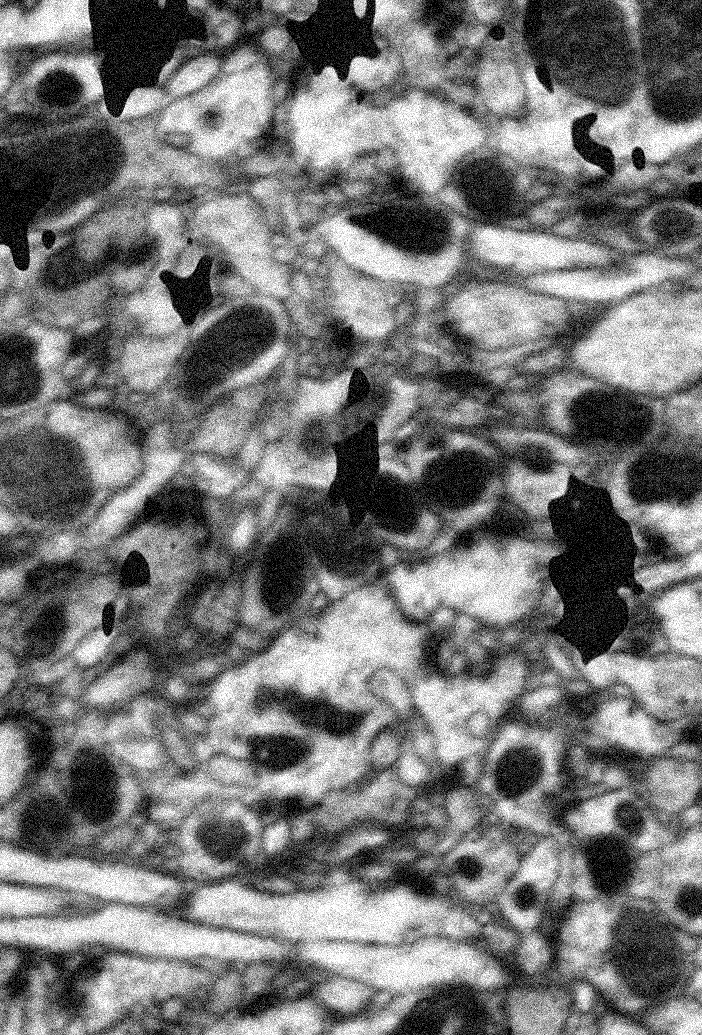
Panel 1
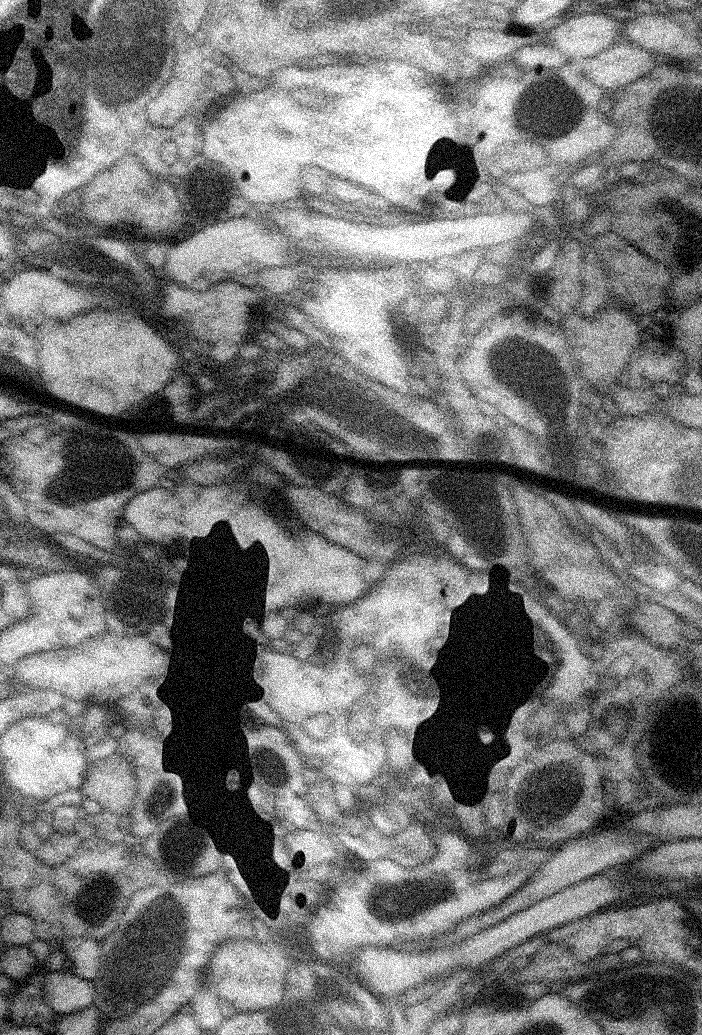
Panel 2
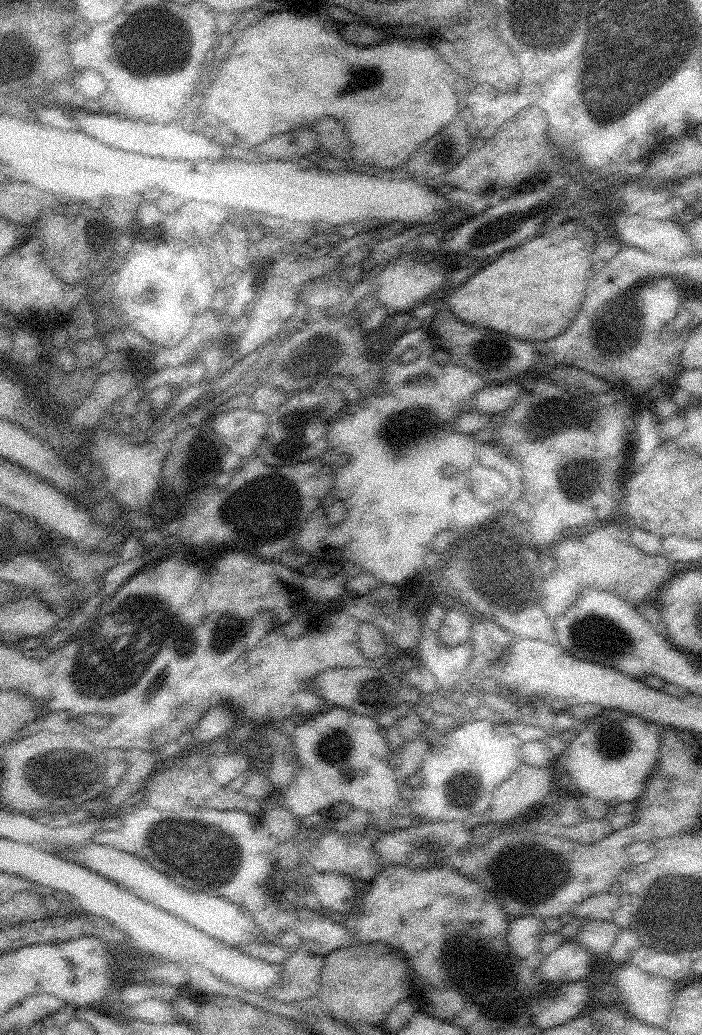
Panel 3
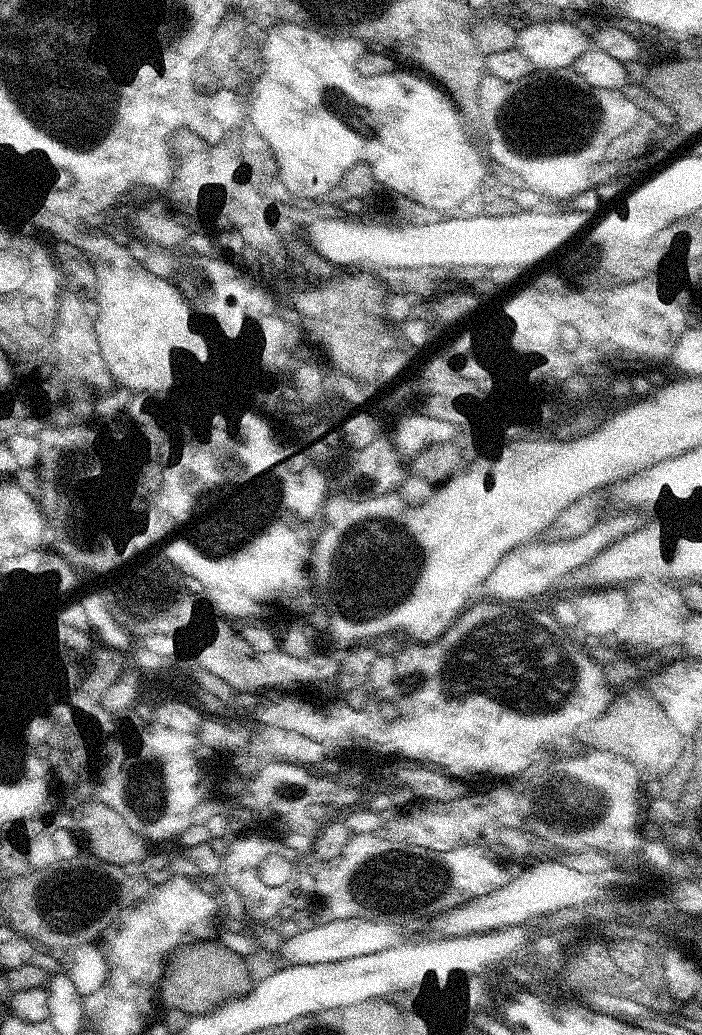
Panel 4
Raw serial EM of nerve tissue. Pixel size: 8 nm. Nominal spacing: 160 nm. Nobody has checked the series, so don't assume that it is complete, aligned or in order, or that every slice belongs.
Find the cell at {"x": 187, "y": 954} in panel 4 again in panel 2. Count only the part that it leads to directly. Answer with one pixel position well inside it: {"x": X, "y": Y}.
{"x": 253, "y": 976}

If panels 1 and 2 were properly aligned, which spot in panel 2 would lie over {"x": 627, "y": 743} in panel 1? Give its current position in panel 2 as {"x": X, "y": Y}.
{"x": 150, "y": 725}

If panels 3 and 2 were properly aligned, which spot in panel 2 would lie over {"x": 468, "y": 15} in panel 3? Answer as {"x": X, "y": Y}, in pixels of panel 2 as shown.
{"x": 198, "y": 50}

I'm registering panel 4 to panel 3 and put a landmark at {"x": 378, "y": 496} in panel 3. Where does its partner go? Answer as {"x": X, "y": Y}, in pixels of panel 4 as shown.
{"x": 253, "y": 562}

